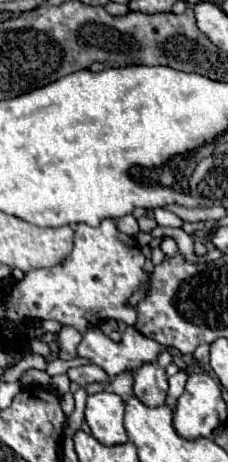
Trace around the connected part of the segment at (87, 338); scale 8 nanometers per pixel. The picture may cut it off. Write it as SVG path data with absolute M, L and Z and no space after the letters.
M89 327L83 333L79 355L89 357L93 365L101 367L109 377L115 377L127 369L135 371L143 363L155 361L163 349L157 341L137 333L135 327L127 327L119 343L107 339L99 327Z

